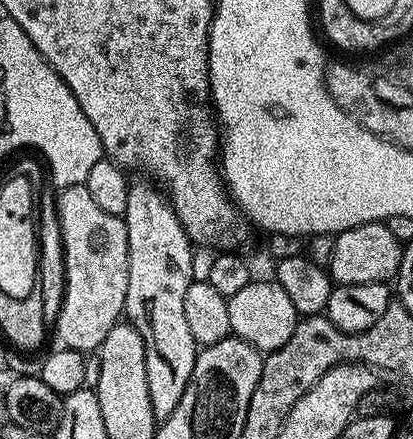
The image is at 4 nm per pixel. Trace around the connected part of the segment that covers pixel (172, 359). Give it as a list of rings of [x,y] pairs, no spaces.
[[[147,179],[129,183],[130,198],[126,201],[126,210],[124,211],[124,225],[126,226],[126,234],[128,235],[128,245],[130,246],[130,278],[126,286],[126,302],[124,303],[124,316],[127,323],[132,324],[142,334],[144,345],[146,346],[146,380],[150,382],[150,402],[154,406],[154,414],[157,421],[164,421],[167,416],[174,414],[174,410],[178,406],[178,402],[182,402],[182,394],[186,390],[186,386],[190,382],[190,374],[194,370],[194,362],[198,345],[194,334],[190,334],[190,326],[186,323],[186,310],[183,304],[186,303],[186,290],[192,285],[192,254],[194,251],[193,241],[189,240],[186,230],[182,226],[182,222],[178,218],[178,214],[172,208],[172,202],[167,195],[155,183],[149,182]]]

